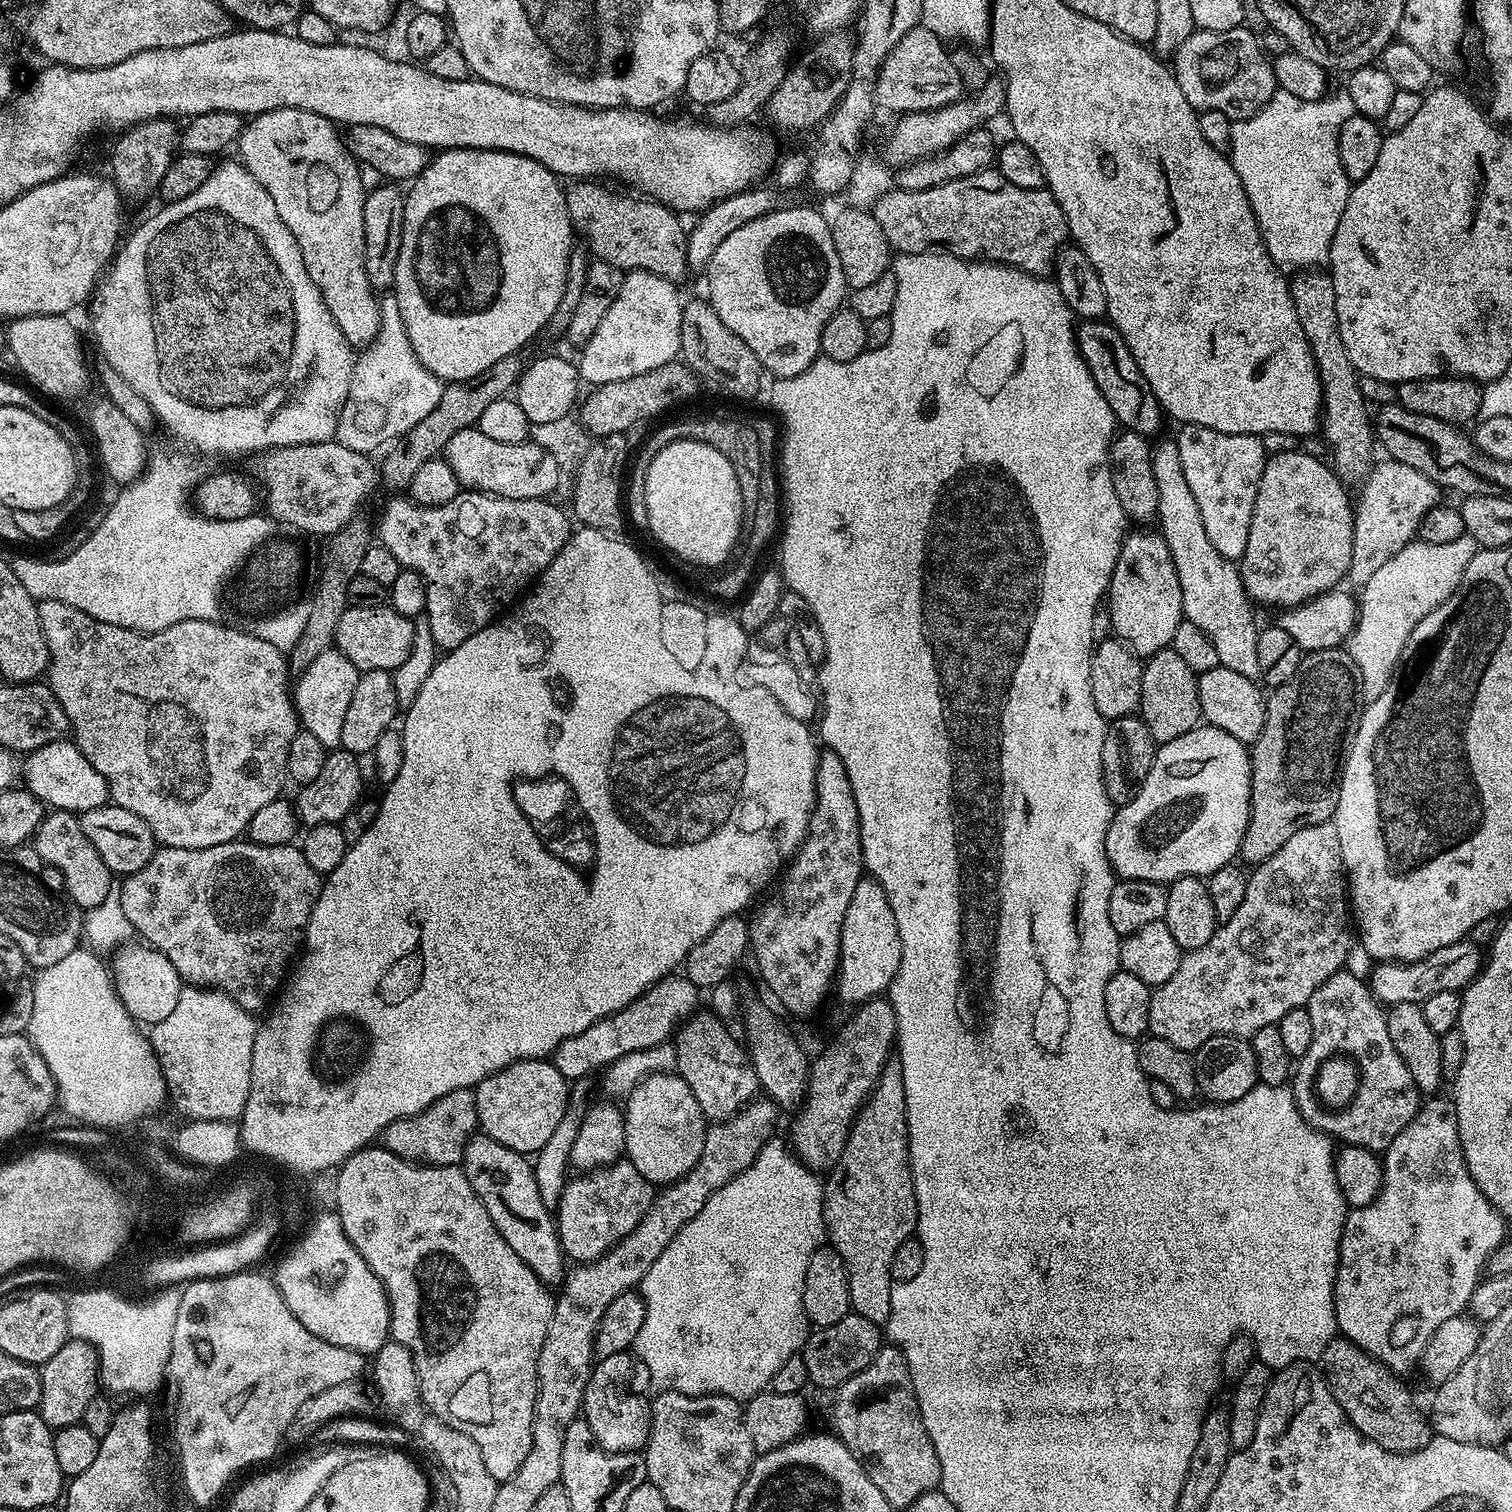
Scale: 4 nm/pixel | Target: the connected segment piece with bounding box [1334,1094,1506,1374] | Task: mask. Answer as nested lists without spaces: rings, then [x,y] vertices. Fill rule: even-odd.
[[[1436,1094],[1425,1099],[1414,1118],[1400,1131],[1390,1142],[1390,1146],[1382,1153],[1384,1165],[1384,1177],[1380,1193],[1370,1202],[1370,1206],[1351,1209],[1345,1215],[1340,1238],[1340,1253],[1338,1254],[1338,1266],[1336,1267],[1336,1281],[1334,1282],[1334,1306],[1336,1307],[1336,1327],[1343,1339],[1354,1342],[1362,1350],[1369,1352],[1376,1360],[1381,1360],[1391,1372],[1405,1374],[1412,1367],[1419,1365],[1424,1359],[1424,1351],[1438,1326],[1446,1322],[1446,1318],[1454,1318],[1461,1315],[1467,1309],[1474,1290],[1480,1284],[1488,1267],[1488,1260],[1498,1250],[1500,1244],[1504,1243],[1505,1217],[1501,1216],[1497,1208],[1478,1190],[1474,1178],[1470,1178],[1470,1170],[1466,1166],[1466,1158],[1462,1154],[1462,1142],[1458,1138],[1458,1114],[1456,1113],[1455,1099],[1443,1100],[1443,1095]]]

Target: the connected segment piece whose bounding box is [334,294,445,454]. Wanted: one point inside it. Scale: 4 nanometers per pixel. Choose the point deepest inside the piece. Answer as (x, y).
(390, 391)

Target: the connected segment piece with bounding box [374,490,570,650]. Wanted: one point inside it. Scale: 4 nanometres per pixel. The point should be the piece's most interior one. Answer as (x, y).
(475, 553)

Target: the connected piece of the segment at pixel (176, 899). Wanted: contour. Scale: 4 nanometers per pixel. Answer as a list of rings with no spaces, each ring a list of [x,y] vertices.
[[[241,838],[226,842],[222,846],[206,846],[205,848],[161,847],[152,855],[150,862],[146,862],[146,866],[142,866],[142,870],[123,877],[121,884],[124,885],[121,888],[119,885],[118,895],[126,918],[130,918],[133,933],[143,943],[157,948],[162,955],[170,958],[174,970],[178,970],[181,981],[192,986],[217,989],[226,993],[230,998],[234,998],[234,1002],[238,1002],[238,1006],[257,1010],[256,1008],[262,1007],[268,999],[271,1001],[281,991],[282,985],[285,983],[286,973],[289,971],[288,959],[295,952],[297,955],[298,949],[301,947],[304,931],[308,928],[308,919],[312,913],[312,907],[316,905],[316,900],[320,897],[322,876],[321,873],[314,870],[314,866],[310,866],[310,862],[306,862],[303,851],[295,843],[283,844],[282,846],[262,846]]]

